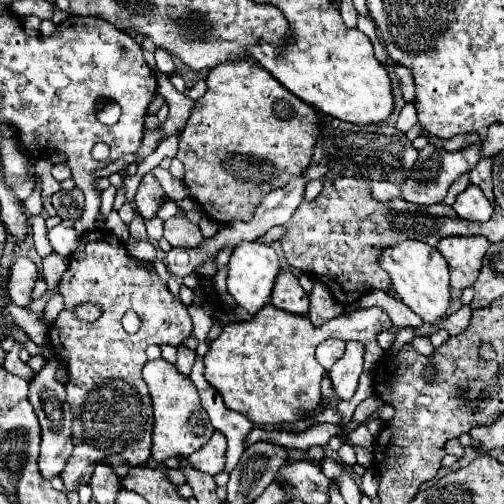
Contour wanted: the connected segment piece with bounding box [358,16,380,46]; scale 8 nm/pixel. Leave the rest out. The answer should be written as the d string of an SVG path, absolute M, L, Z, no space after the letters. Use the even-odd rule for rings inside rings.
M360 16L360 18L358 18L358 30L362 30L366 36L370 36L370 40L374 42L374 46L380 46L380 40L378 40L378 36L376 36L376 26L374 26L374 22L372 22L370 18Z

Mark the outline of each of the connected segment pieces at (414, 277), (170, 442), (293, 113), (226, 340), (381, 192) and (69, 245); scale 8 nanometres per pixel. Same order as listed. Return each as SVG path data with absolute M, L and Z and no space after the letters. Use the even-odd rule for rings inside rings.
M406 240L394 248L382 252L380 266L390 274L392 288L396 290L398 298L422 318L422 322L436 326L448 316L448 306L452 300L450 284L448 284L448 264L444 264L444 256L424 242Z
M152 360L144 366L142 376L150 388L152 406L154 406L154 434L152 434L152 458L158 464L164 464L168 458L188 458L200 450L214 434L214 428L208 420L206 410L200 404L200 396L190 378L180 376L174 364L166 360Z
M254 60L224 62L210 70L206 82L208 90L202 98L196 100L186 128L180 134L176 158L186 168L184 184L190 188L192 198L200 204L208 218L218 224L232 220L248 222L268 192L288 184L292 176L306 172L316 142L322 138L324 120L312 106L284 90L284 86Z
M268 304L246 322L228 324L210 344L204 358L204 378L220 392L230 410L244 414L250 422L258 426L282 422L292 424L304 420L322 402L320 382L324 378L324 370L314 358L316 346L326 338L358 340L366 344L364 368L370 370L382 358L382 350L374 338L384 328L392 328L392 322L388 314L376 306L332 318L324 326L314 328L310 318L292 316Z
M372 182L372 196L376 196L376 200L380 202L388 202L392 198L400 198L400 186L392 184L392 182Z
M58 224L58 226L48 230L48 238L50 238L50 244L52 244L54 252L68 258L68 254L74 252L80 236L78 236L78 232L74 228L66 228L66 226Z

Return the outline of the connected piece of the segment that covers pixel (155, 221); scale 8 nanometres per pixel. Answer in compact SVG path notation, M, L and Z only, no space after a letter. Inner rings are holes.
M152 218L152 220L146 220L146 230L148 230L148 236L152 240L160 240L162 238L162 230L164 228L164 220L160 218Z

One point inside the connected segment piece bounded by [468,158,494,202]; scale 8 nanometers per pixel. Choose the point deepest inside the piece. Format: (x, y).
(481, 175)

